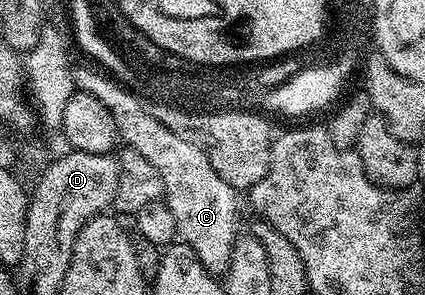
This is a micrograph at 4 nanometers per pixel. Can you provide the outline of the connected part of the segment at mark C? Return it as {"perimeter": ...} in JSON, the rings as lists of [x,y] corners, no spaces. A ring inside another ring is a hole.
{"perimeter":[[[79,65],[79,73],[73,73],[73,77],[79,77],[83,91],[96,97],[111,112],[111,117],[115,117],[120,142],[135,149],[135,153],[143,153],[143,157],[155,165],[165,190],[163,202],[175,217],[180,242],[195,249],[195,257],[203,261],[203,269],[207,269],[207,273],[225,276],[231,265],[231,249],[235,249],[235,241],[242,230],[241,207],[237,204],[238,188],[227,185],[227,181],[215,173],[209,154],[200,142],[180,131],[172,131],[163,125],[163,121],[155,121],[134,92],[117,79],[97,71],[92,71],[89,65]]]}

